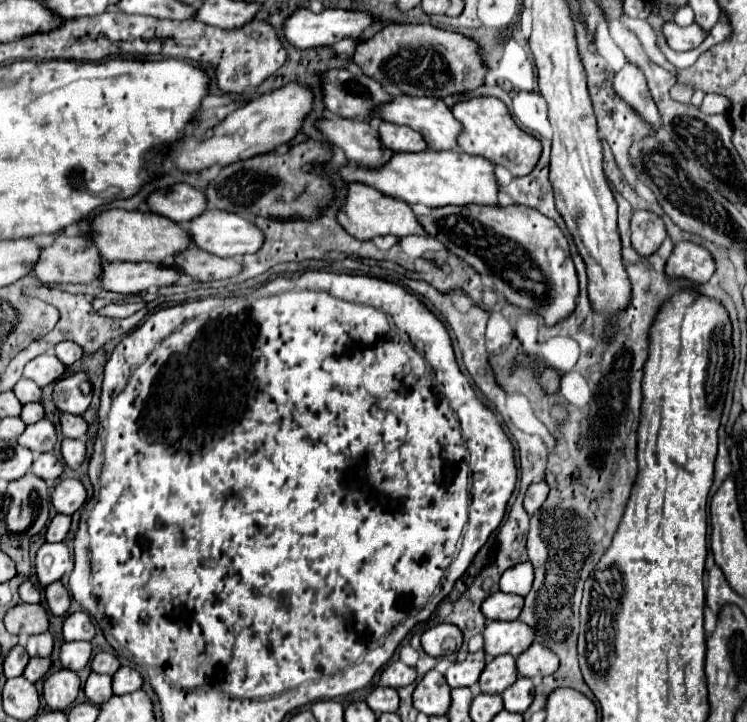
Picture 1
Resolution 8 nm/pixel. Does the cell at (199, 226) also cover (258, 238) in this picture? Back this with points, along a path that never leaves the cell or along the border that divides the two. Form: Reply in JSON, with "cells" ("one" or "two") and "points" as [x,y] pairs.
{"cells":"one","points":[[229,235]]}

